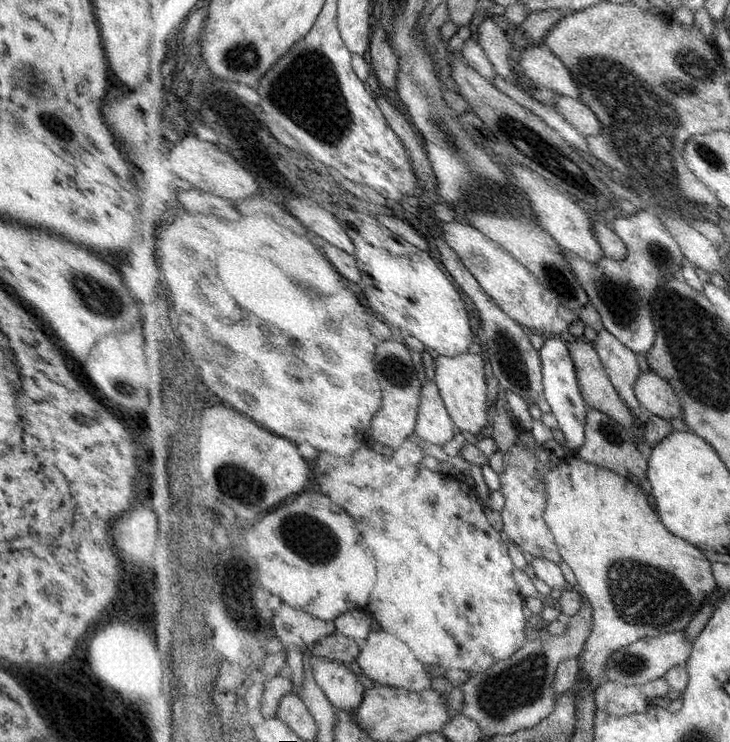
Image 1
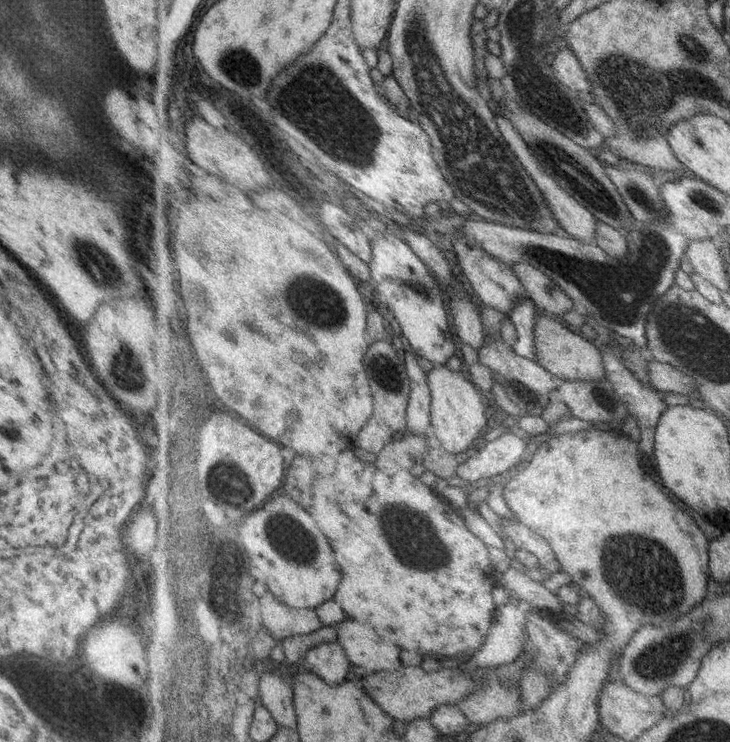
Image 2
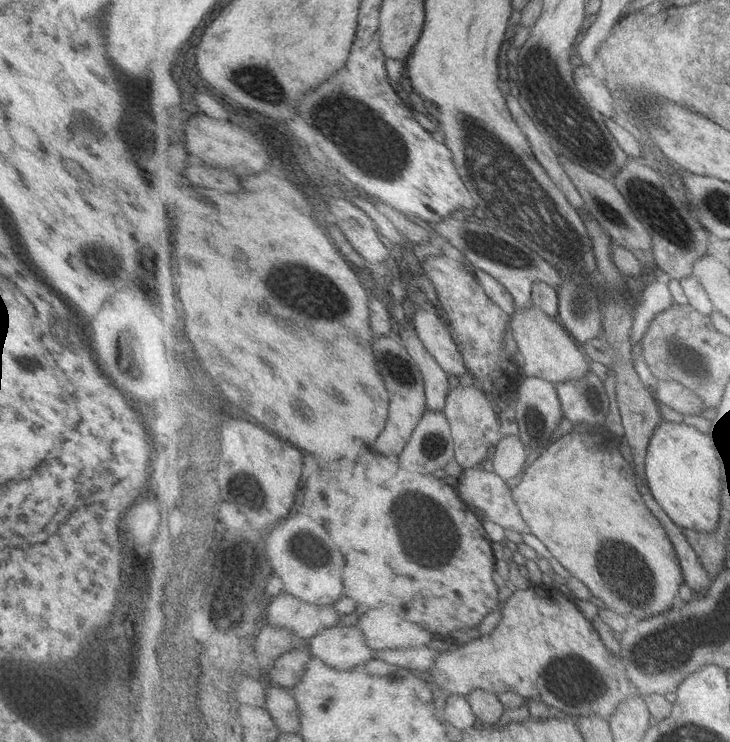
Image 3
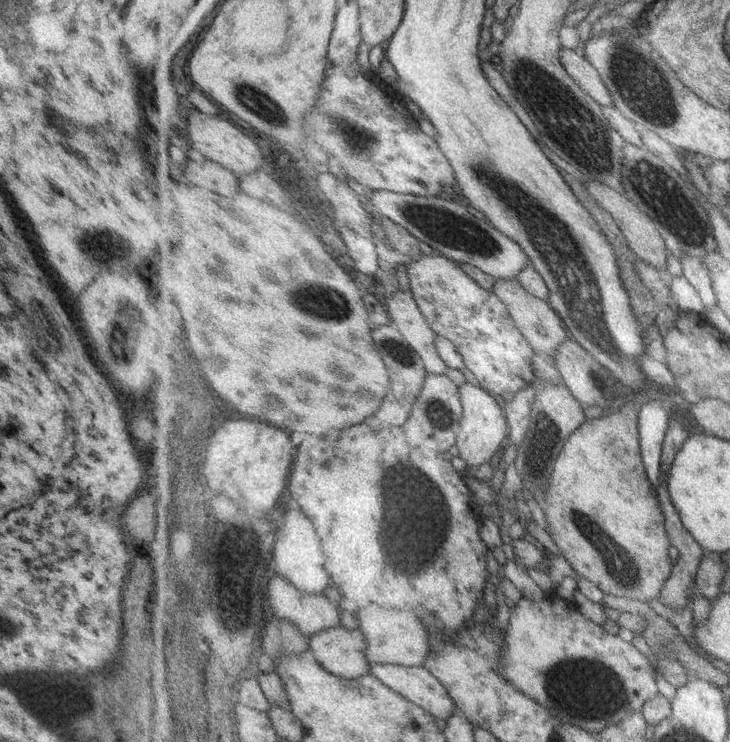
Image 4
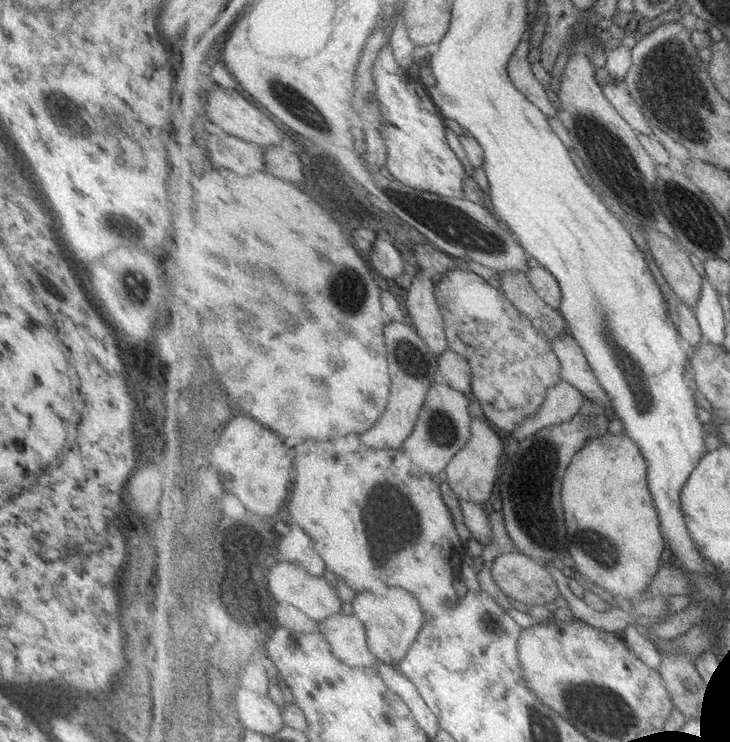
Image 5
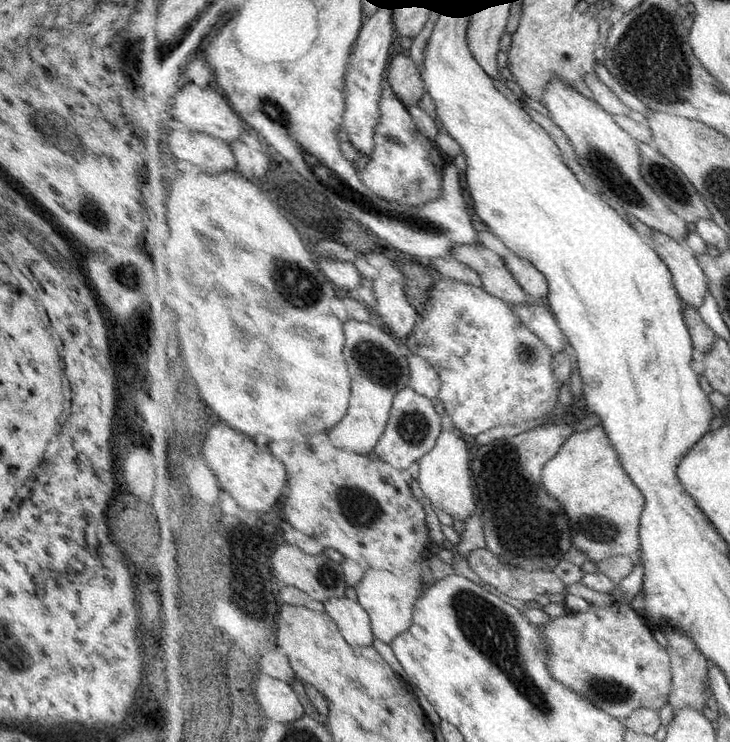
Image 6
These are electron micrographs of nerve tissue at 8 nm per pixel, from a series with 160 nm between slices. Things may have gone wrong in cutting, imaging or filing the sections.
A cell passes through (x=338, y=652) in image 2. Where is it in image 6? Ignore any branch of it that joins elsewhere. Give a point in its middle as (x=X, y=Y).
(x=356, y=625)

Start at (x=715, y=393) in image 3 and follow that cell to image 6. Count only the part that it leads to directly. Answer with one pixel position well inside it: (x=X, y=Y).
(x=720, y=368)

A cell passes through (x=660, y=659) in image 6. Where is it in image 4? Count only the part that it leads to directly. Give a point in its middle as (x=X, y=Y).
(x=585, y=673)

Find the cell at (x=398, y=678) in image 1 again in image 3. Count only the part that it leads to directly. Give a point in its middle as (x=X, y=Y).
(x=391, y=631)

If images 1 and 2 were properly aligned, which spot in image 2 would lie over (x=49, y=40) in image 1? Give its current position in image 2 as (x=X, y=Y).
(x=64, y=27)

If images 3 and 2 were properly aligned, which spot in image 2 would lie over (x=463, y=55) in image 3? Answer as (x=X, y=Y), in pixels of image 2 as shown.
(x=444, y=38)

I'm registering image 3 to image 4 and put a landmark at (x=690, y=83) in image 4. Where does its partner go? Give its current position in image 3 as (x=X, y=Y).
(x=703, y=98)

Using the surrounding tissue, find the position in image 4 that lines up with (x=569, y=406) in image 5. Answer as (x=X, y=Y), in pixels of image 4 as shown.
(x=555, y=394)

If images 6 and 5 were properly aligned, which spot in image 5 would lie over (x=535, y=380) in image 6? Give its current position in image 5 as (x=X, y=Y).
(x=550, y=390)

